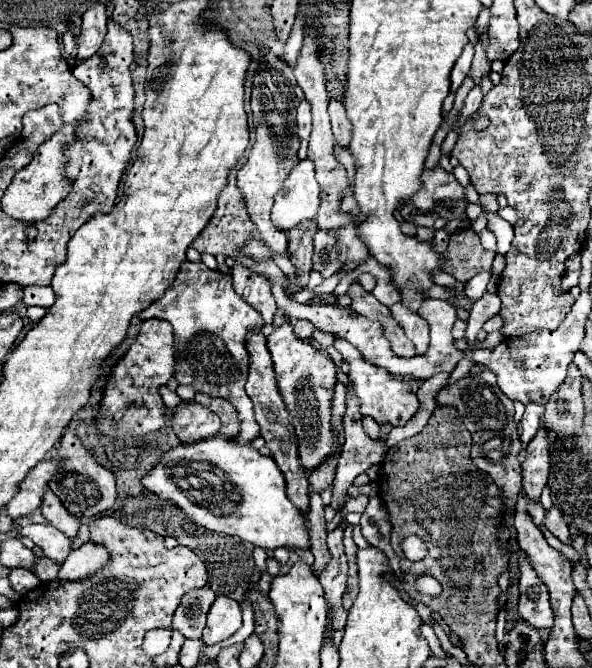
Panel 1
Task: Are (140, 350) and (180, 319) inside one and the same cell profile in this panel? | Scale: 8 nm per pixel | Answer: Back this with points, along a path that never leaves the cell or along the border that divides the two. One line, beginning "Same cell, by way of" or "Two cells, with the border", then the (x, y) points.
Two cells, with the border (143, 321), (150, 318), (159, 318), (168, 321), (170, 324), (172, 324), (176, 357), (176, 369), (174, 370), (174, 377)

